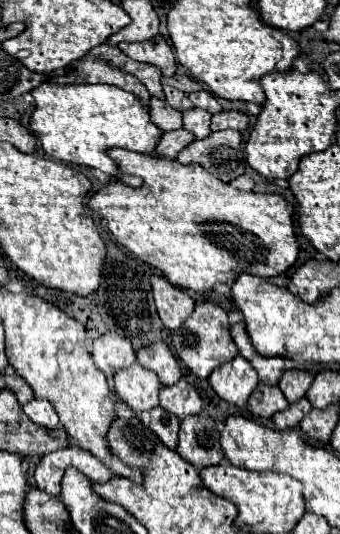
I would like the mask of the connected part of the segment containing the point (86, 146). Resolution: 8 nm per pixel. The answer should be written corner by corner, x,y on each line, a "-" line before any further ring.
44,82
34,88
34,112
30,116
30,130
42,144
44,152
68,164
92,166
108,176
118,174
116,164
106,156
106,150
120,146
134,152
154,154
154,146
162,134
150,122
148,108
130,92
112,84
54,84

